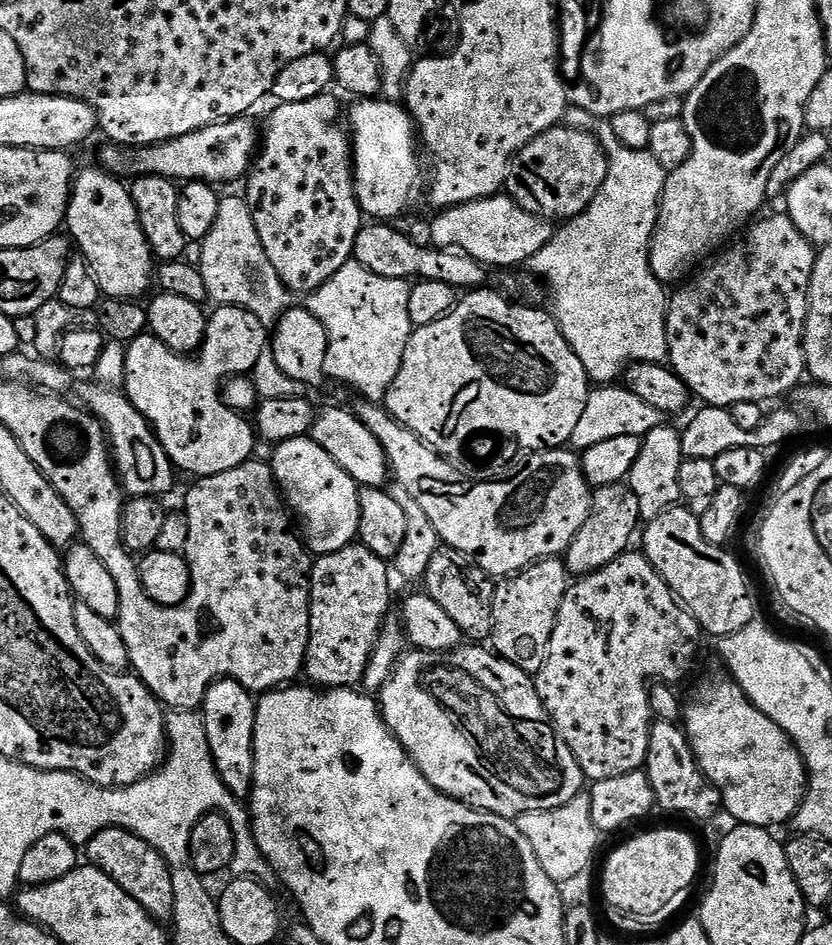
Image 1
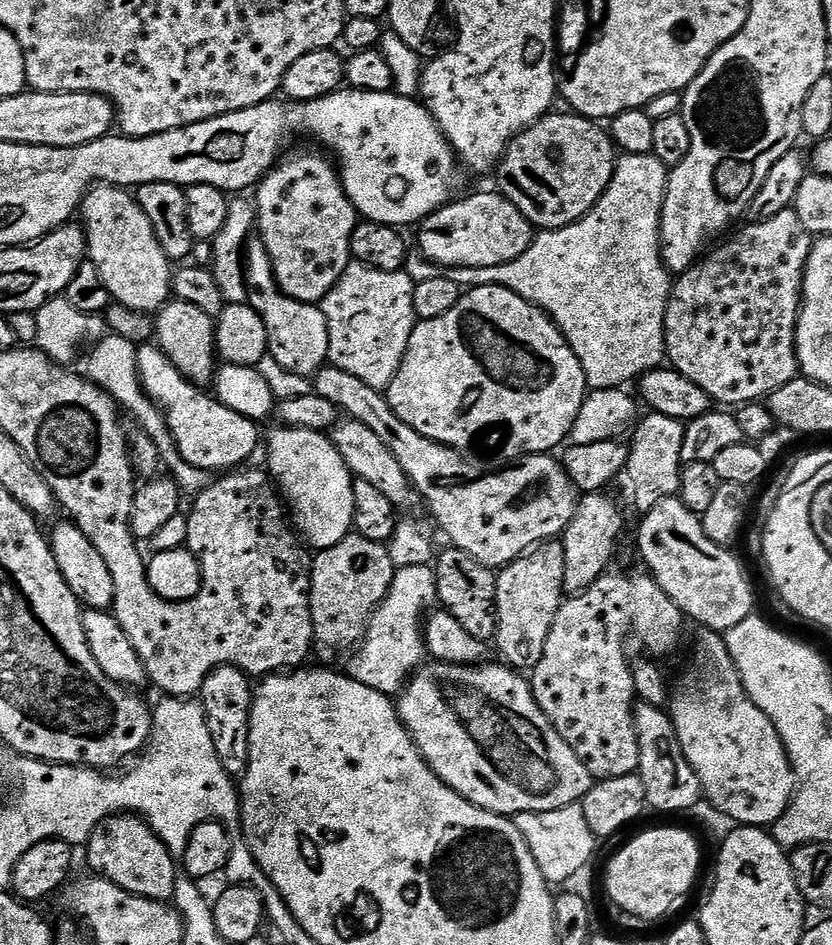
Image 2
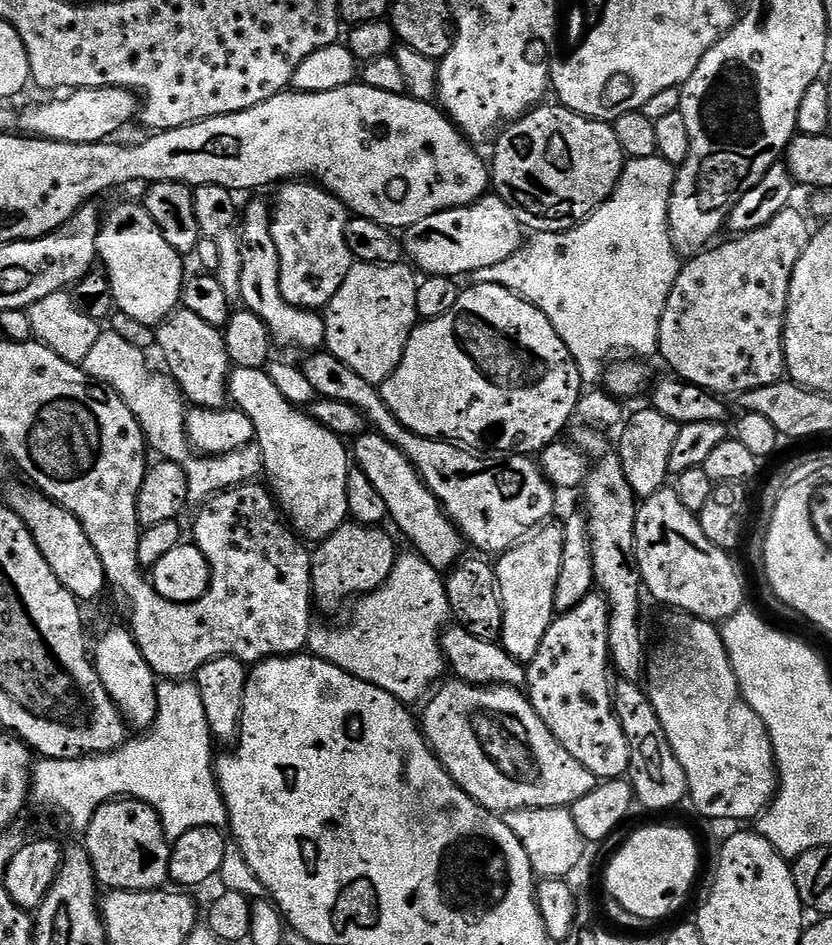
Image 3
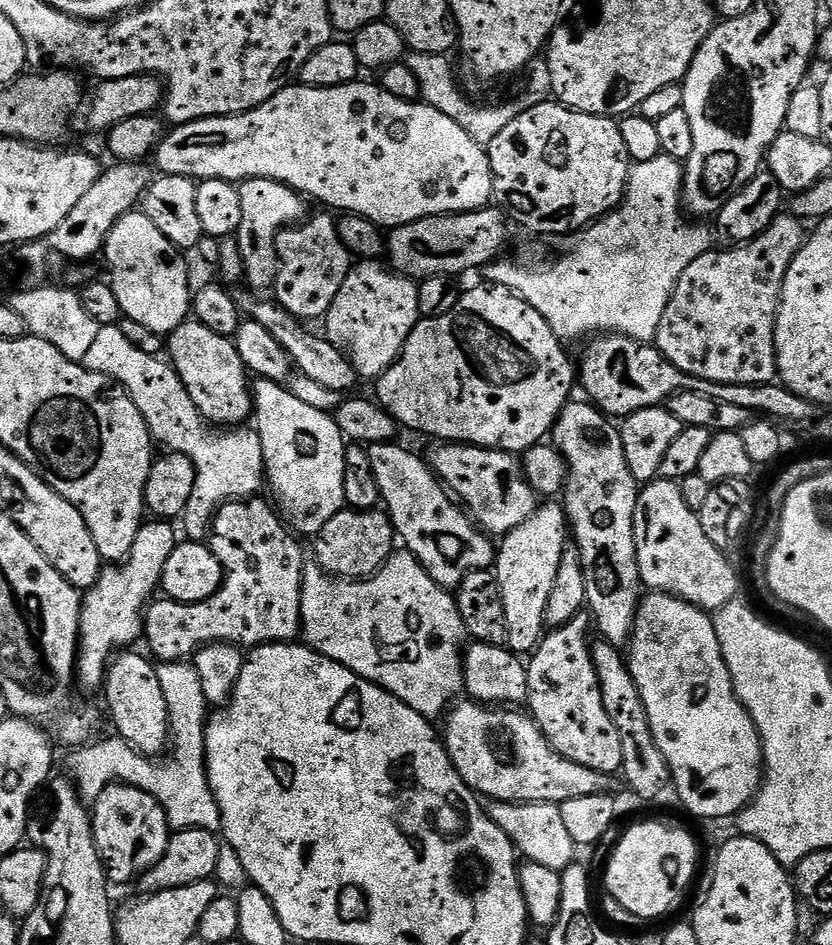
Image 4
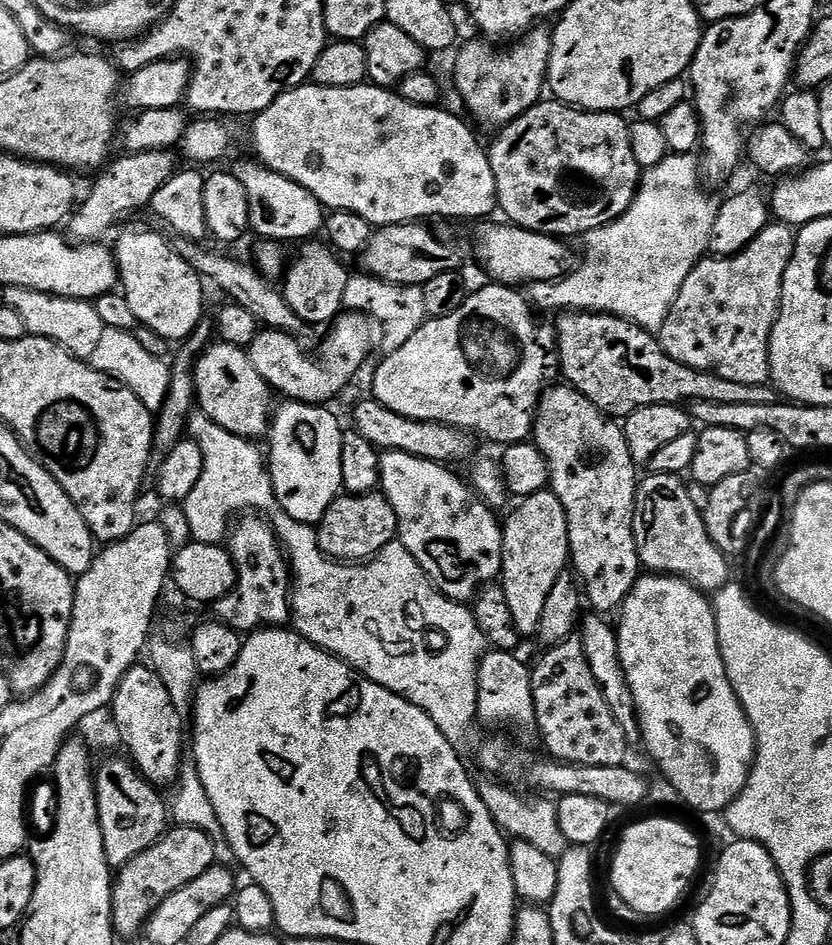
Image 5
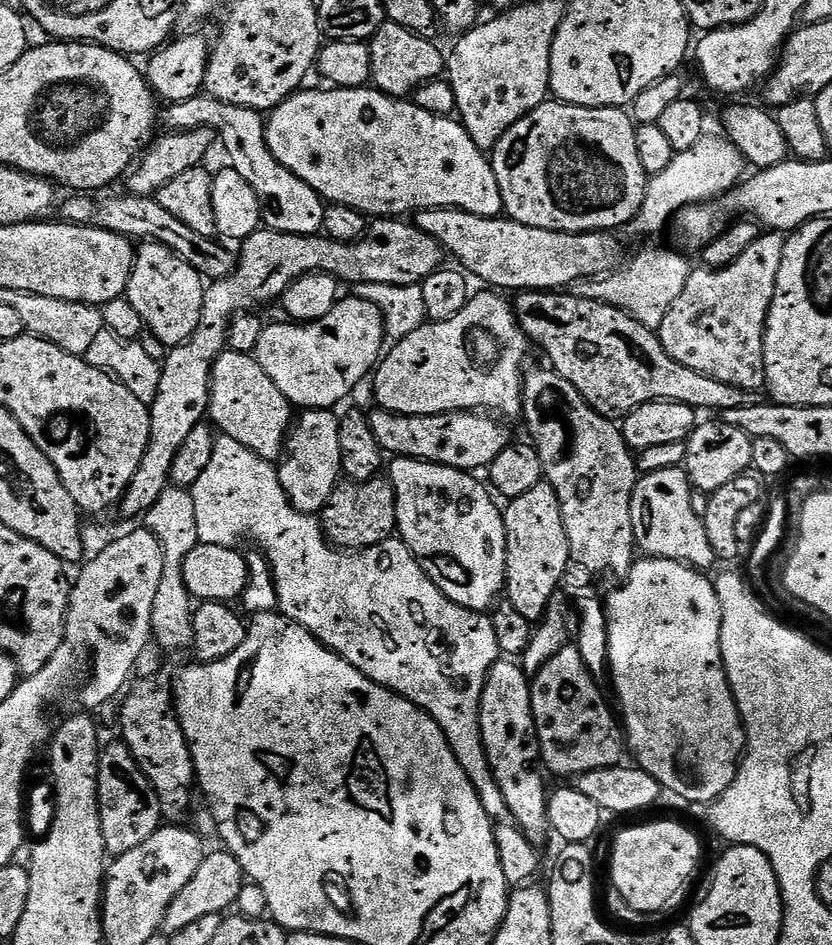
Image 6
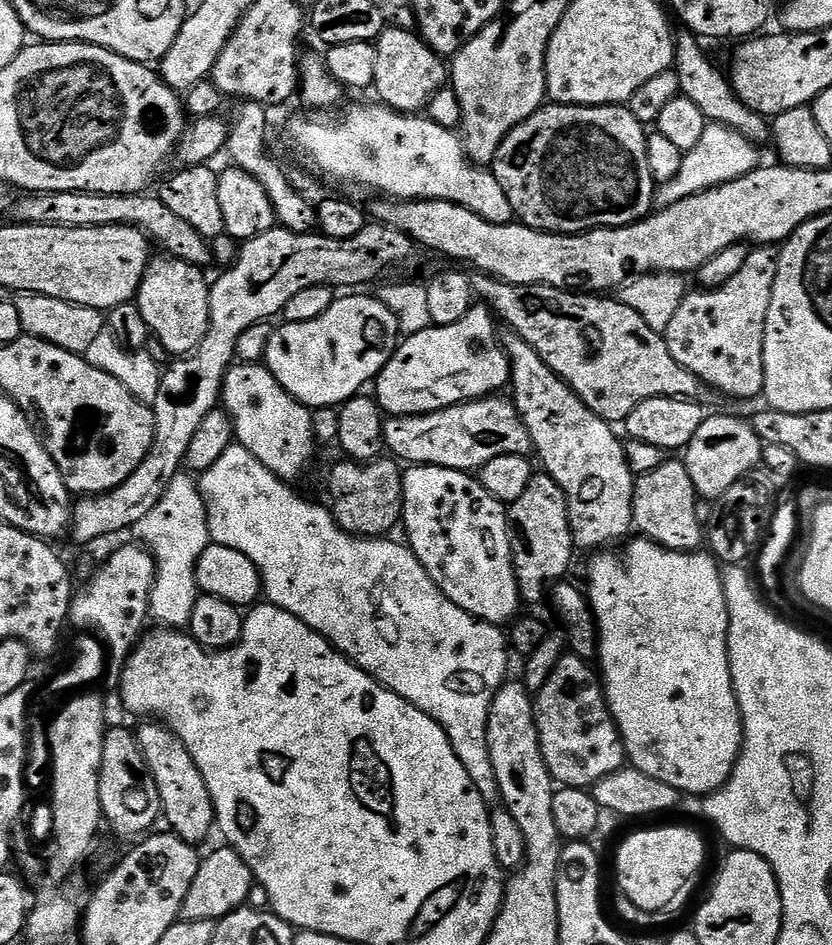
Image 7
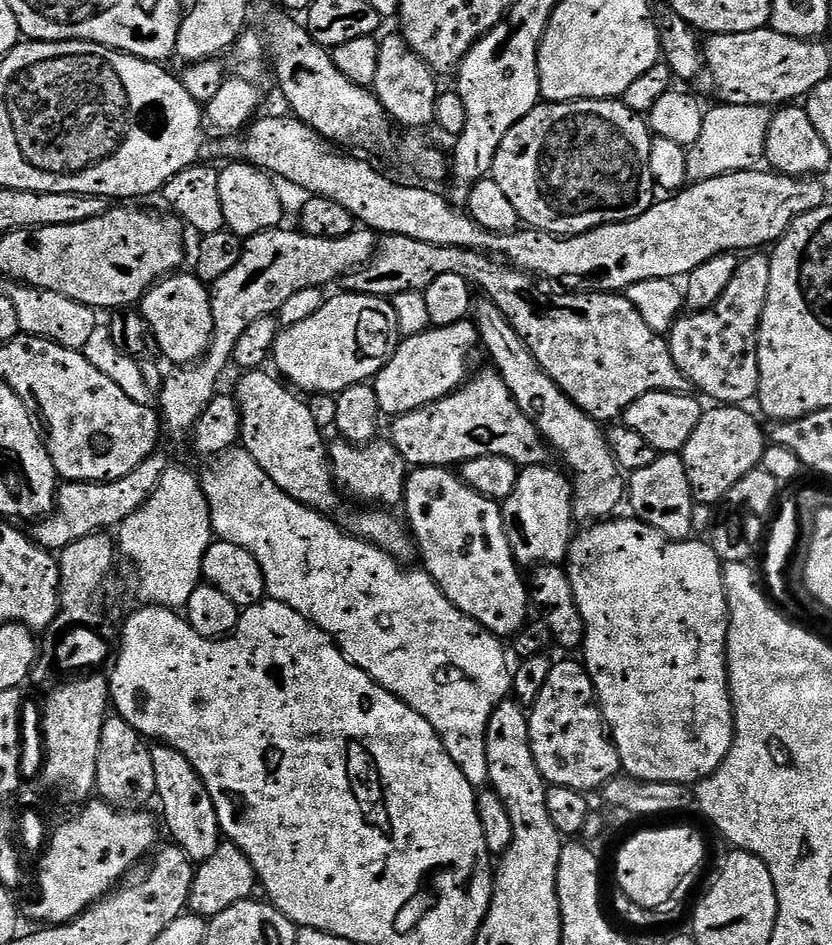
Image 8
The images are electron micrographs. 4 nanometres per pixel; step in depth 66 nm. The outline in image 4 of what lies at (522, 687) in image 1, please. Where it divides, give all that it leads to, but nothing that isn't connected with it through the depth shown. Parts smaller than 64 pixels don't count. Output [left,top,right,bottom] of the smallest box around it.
[442,698,613,805]

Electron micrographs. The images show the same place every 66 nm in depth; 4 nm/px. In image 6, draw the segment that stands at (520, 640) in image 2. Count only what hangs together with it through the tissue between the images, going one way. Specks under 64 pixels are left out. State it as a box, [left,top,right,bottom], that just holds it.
[503,482,570,622]

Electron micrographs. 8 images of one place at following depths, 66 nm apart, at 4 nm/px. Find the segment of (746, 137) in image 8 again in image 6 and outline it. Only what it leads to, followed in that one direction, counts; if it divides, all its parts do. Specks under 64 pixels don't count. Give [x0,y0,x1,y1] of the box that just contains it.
[630,134,746,236]

